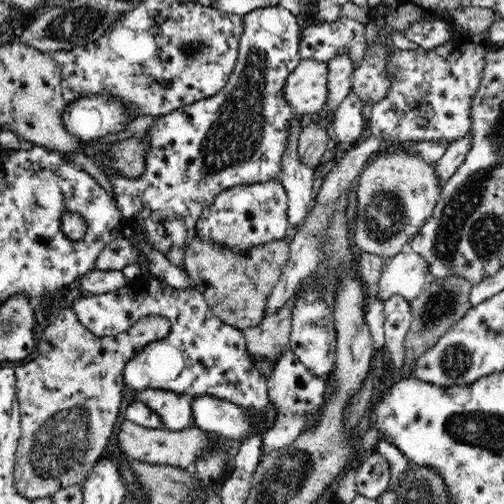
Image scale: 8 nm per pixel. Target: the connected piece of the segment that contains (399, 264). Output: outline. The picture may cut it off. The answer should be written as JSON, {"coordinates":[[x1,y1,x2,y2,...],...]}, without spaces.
{"coordinates":[[400,251,398,254,384,259,383,269,377,282,378,292,375,292,373,295,384,304,386,304,392,296,400,296,400,298,403,298,408,304,412,304,425,290,426,284,430,284,430,282,431,276,426,261,415,252,405,254]]}

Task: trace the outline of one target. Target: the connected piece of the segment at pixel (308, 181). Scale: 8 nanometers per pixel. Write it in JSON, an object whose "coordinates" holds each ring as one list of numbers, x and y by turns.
{"coordinates":[[298,118,292,122,290,130,290,149,282,162,281,183,287,192,287,219,292,228,303,225,314,198,314,178,312,167,298,161,298,135,302,127]]}

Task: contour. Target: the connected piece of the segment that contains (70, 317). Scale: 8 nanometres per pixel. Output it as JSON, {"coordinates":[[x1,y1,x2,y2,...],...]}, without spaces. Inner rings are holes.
{"coordinates":[[65,308,48,324,38,339,37,354,27,362,14,366,16,397,20,401,20,440,14,462,16,488,30,500,52,497,68,486,81,485,99,462,104,446,109,444,114,424,122,404,123,368,133,354,139,353,152,341,166,338,171,322,163,316,140,318,128,332,106,338,96,338,80,324,72,308]]}

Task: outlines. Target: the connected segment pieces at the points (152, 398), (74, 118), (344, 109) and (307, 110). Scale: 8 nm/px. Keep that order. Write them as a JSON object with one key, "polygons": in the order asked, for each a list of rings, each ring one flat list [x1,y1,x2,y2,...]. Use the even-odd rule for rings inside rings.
{"polygons":[[[148,389,140,391,138,398,158,415,162,429,180,432,195,426,192,416,192,397,174,391]],[[77,98,64,110,62,121,71,136,82,142,123,130,133,120,113,98]],[[352,91,347,101,340,104,329,127,331,135,338,142,352,146,367,129,368,119,364,117,364,105,364,99]],[[302,60,286,76,282,94,287,105,300,117,321,112,328,93,327,64]]]}

